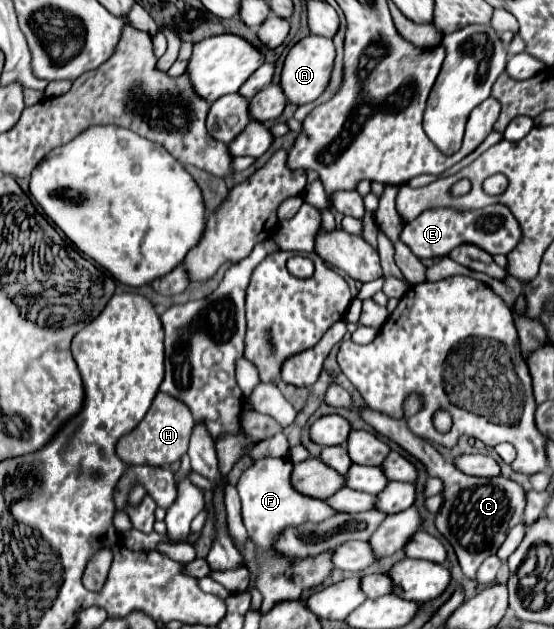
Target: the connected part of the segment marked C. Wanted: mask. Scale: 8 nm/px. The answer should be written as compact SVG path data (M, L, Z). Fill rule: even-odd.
M371 409L361 411L361 417L377 433L395 441L409 455L419 459L425 465L425 471L429 477L439 477L443 481L443 491L441 491L443 505L435 515L435 527L453 545L465 577L475 579L475 569L479 569L479 565L487 557L495 555L497 549L501 547L501 543L505 541L507 529L509 529L509 519L515 517L515 523L521 521L523 509L527 503L527 491L519 483L515 483L503 475L499 475L499 477L473 477L473 475L461 473L459 469L455 469L455 465L451 461L443 459L433 449L433 445L429 445L425 439L413 435L407 429L405 419L397 421L397 419L391 419L387 415L381 415L377 411L371 411ZM517 513L519 513L519 517L517 517Z

